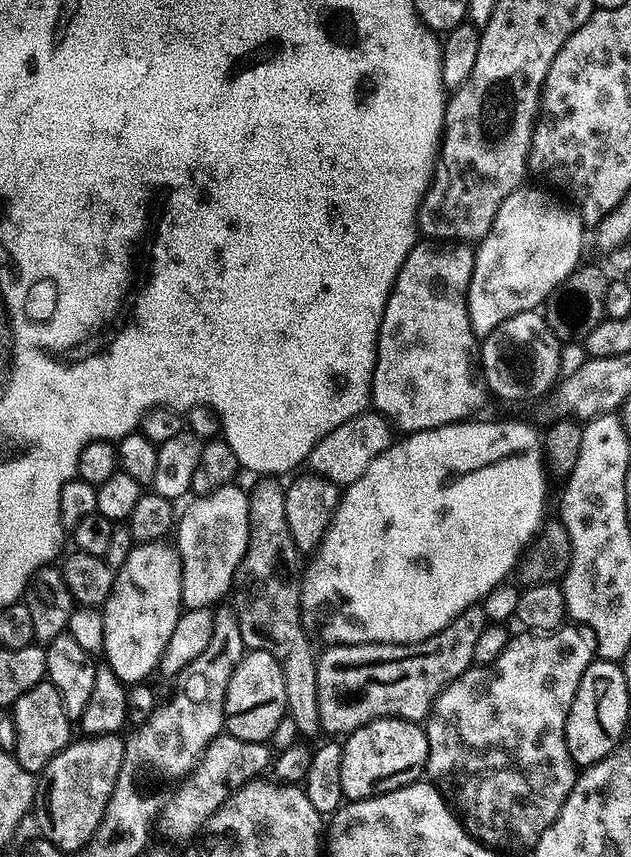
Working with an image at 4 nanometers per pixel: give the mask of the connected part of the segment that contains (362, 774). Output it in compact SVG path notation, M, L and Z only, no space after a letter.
M385 718L382 720L371 720L360 728L347 733L342 747L342 790L345 801L369 800L371 796L381 796L387 792L398 790L407 784L415 784L425 775L424 767L428 761L428 743L423 727L411 720L397 720Z

